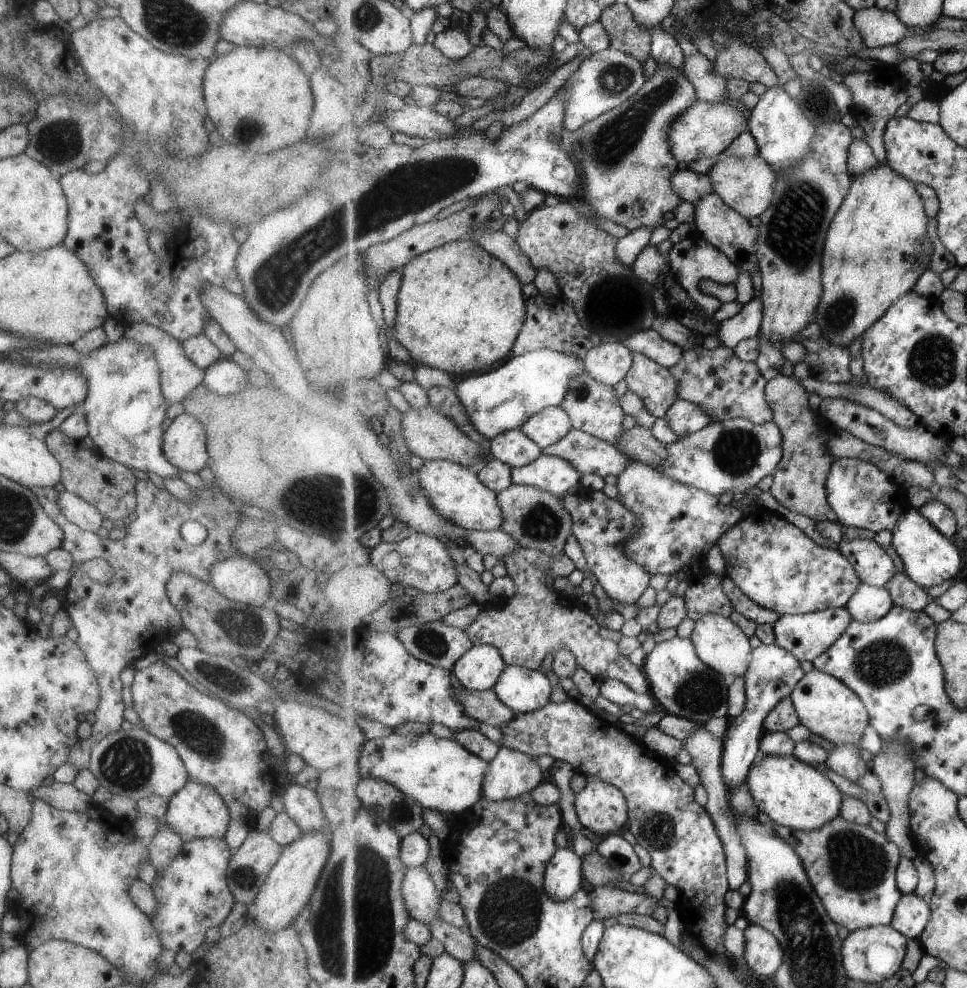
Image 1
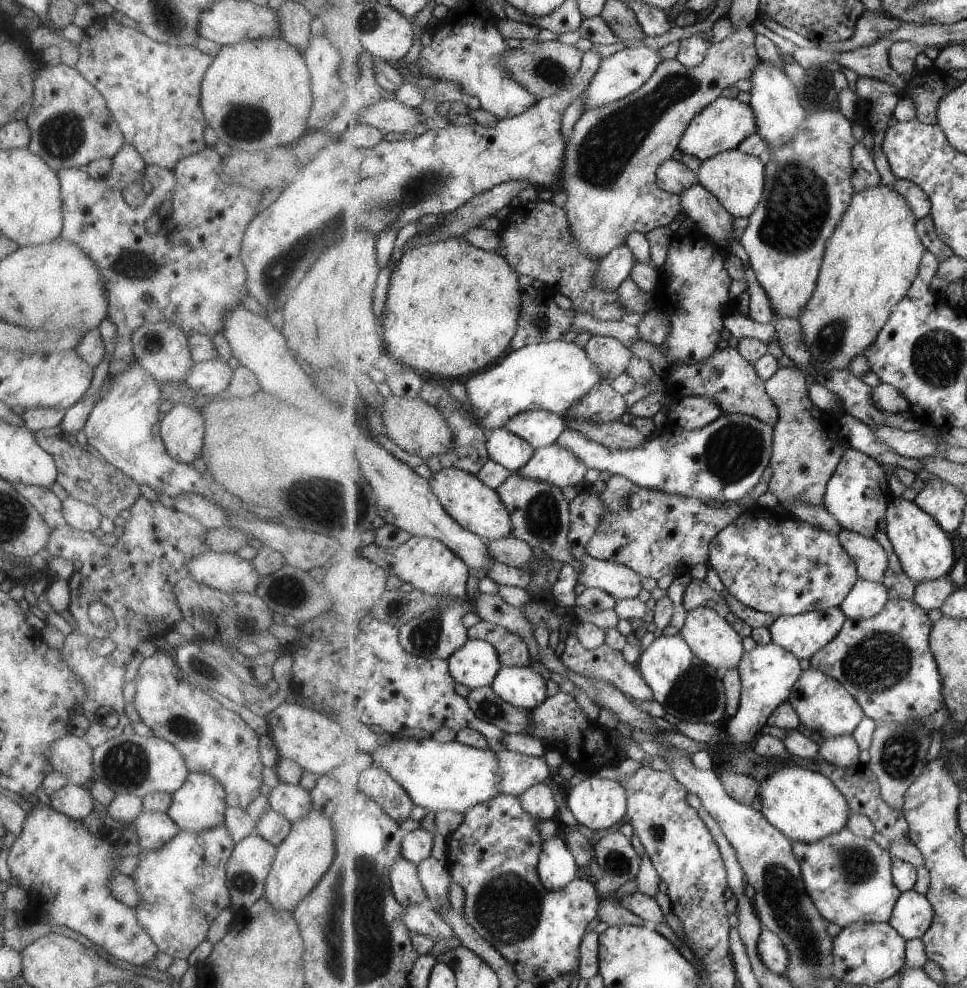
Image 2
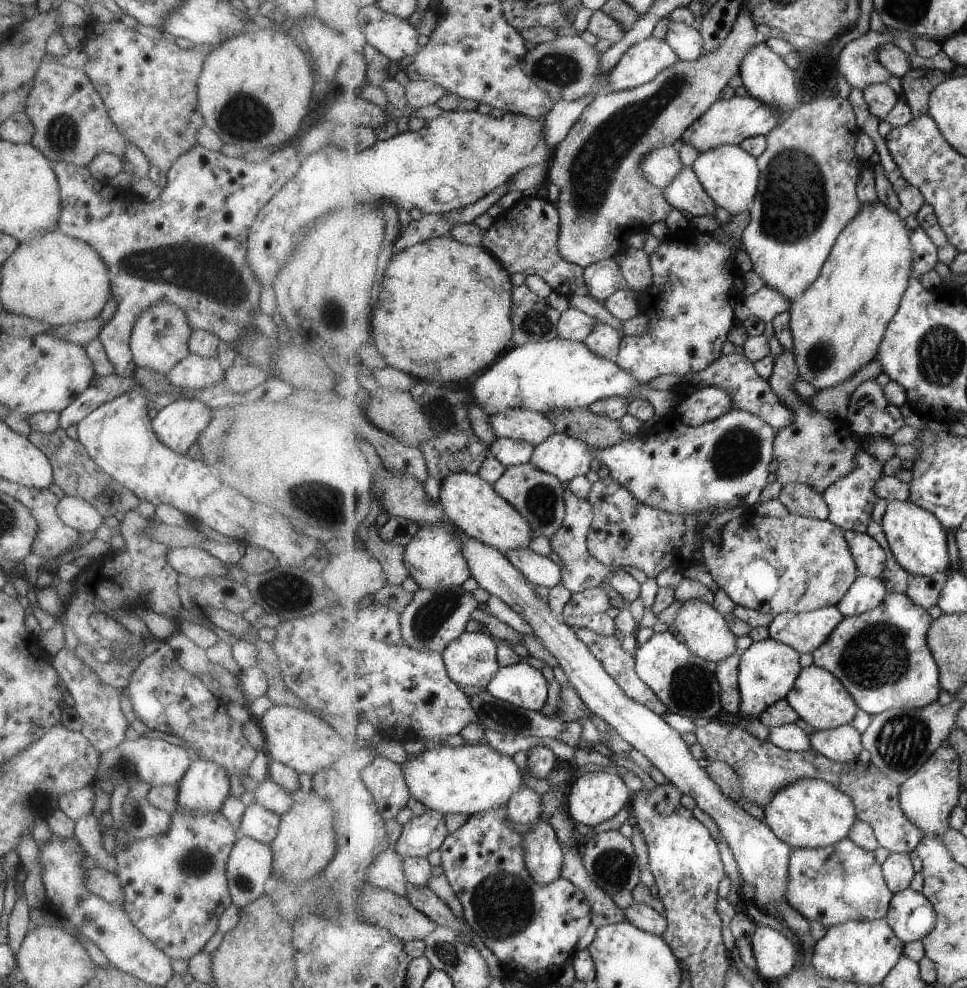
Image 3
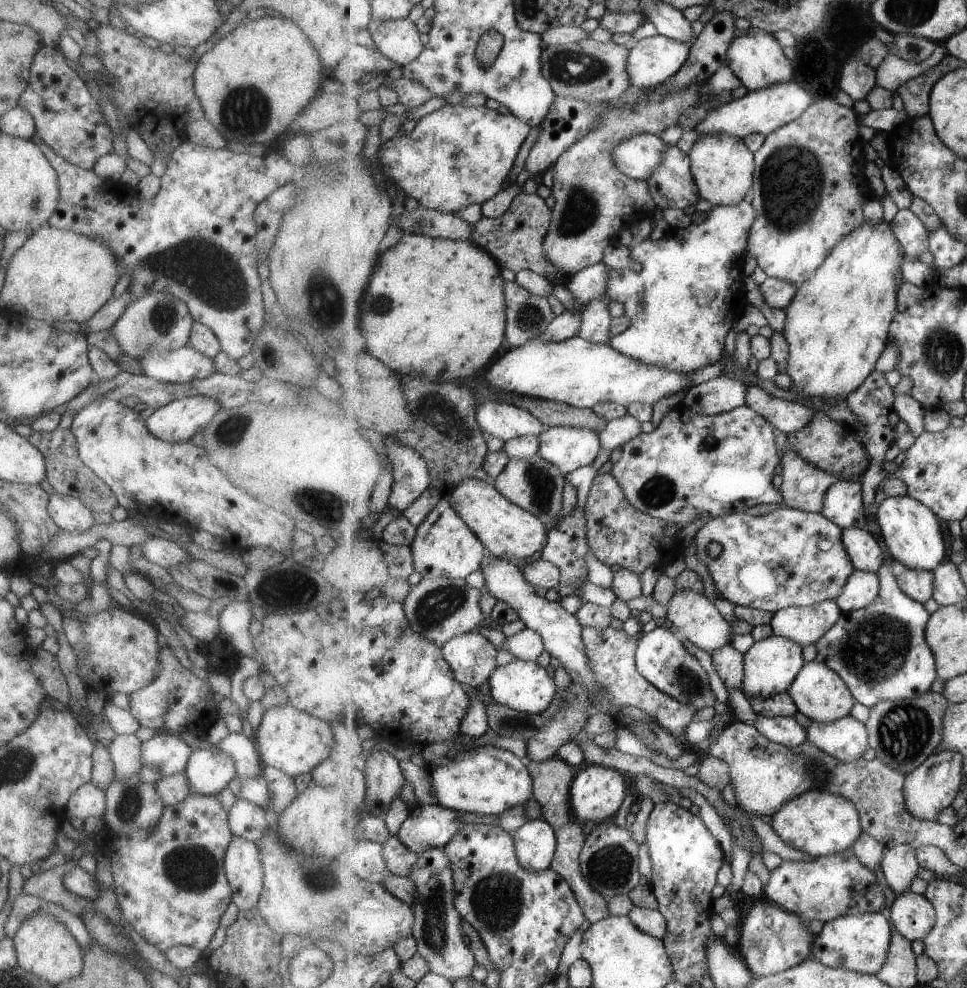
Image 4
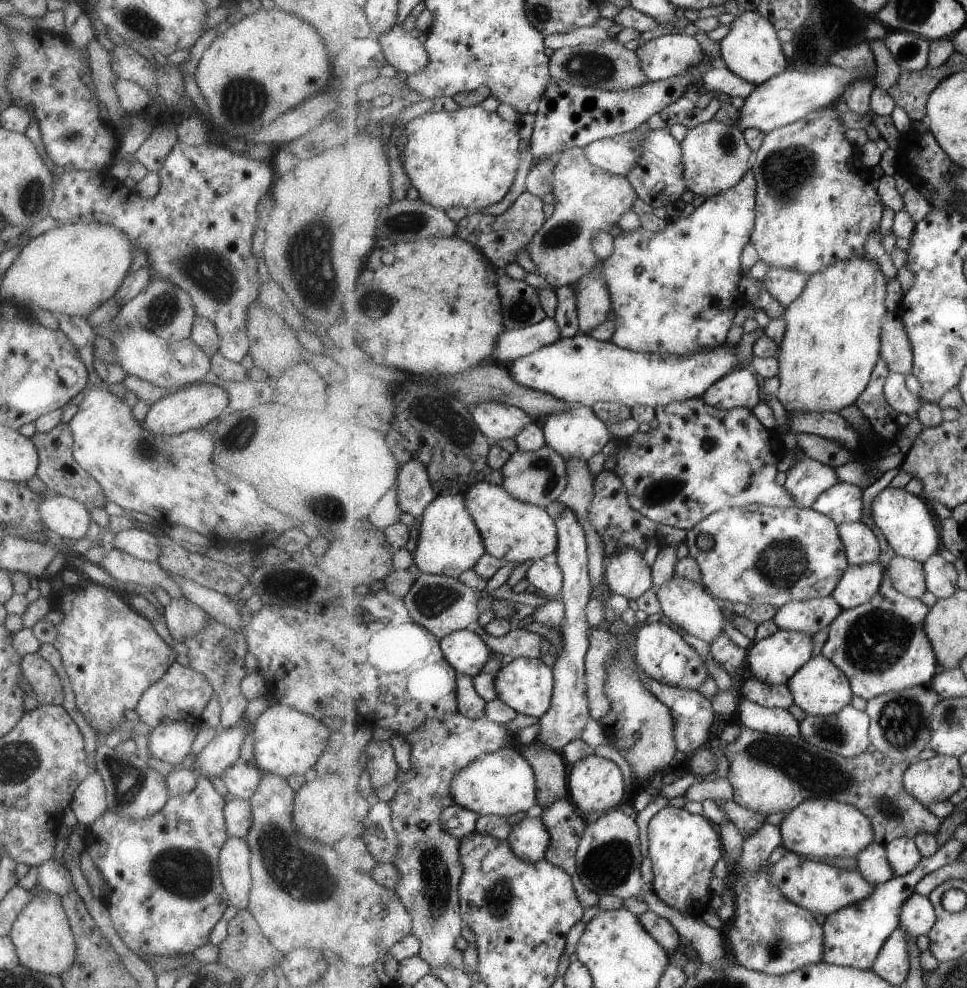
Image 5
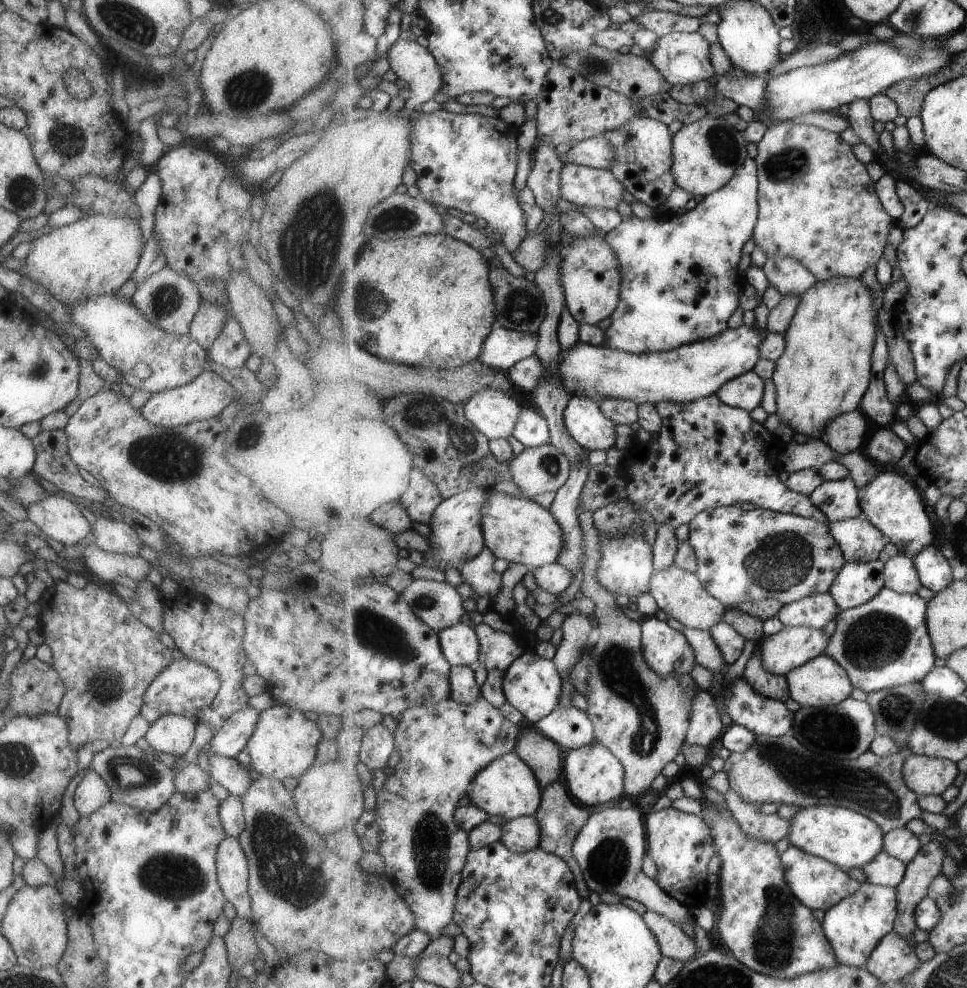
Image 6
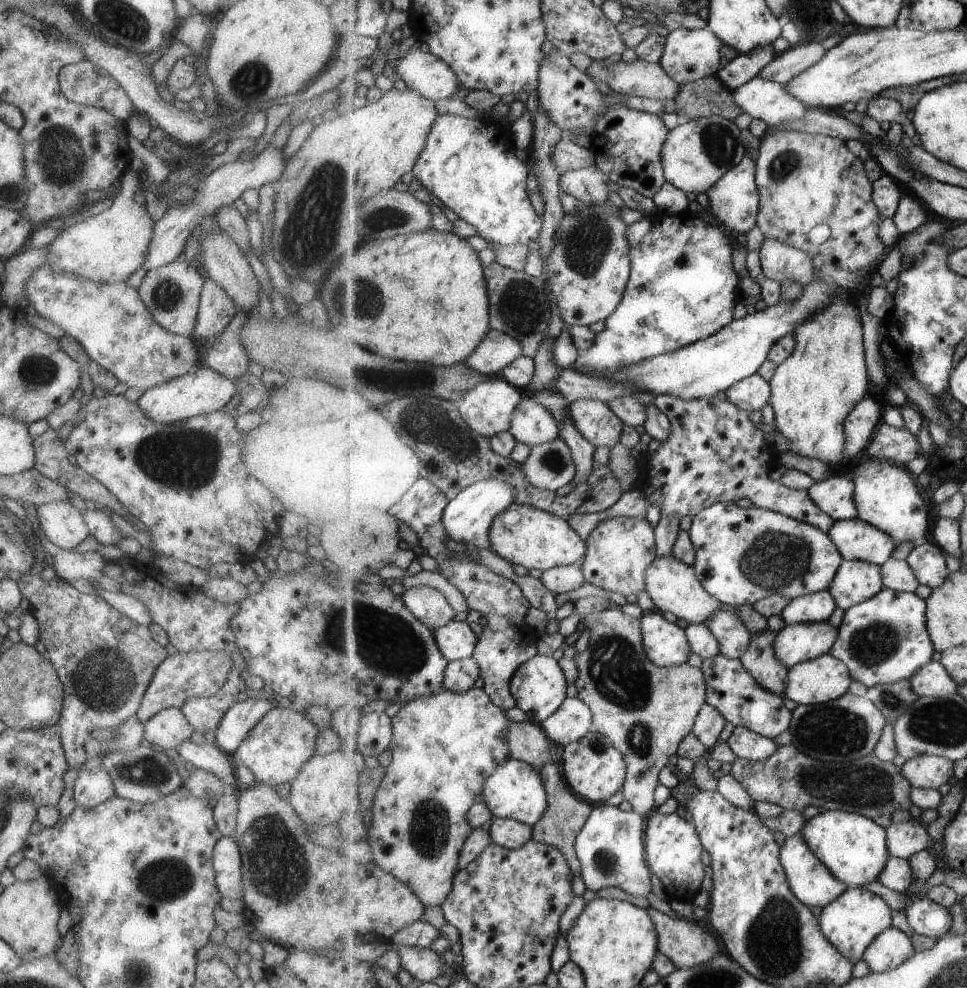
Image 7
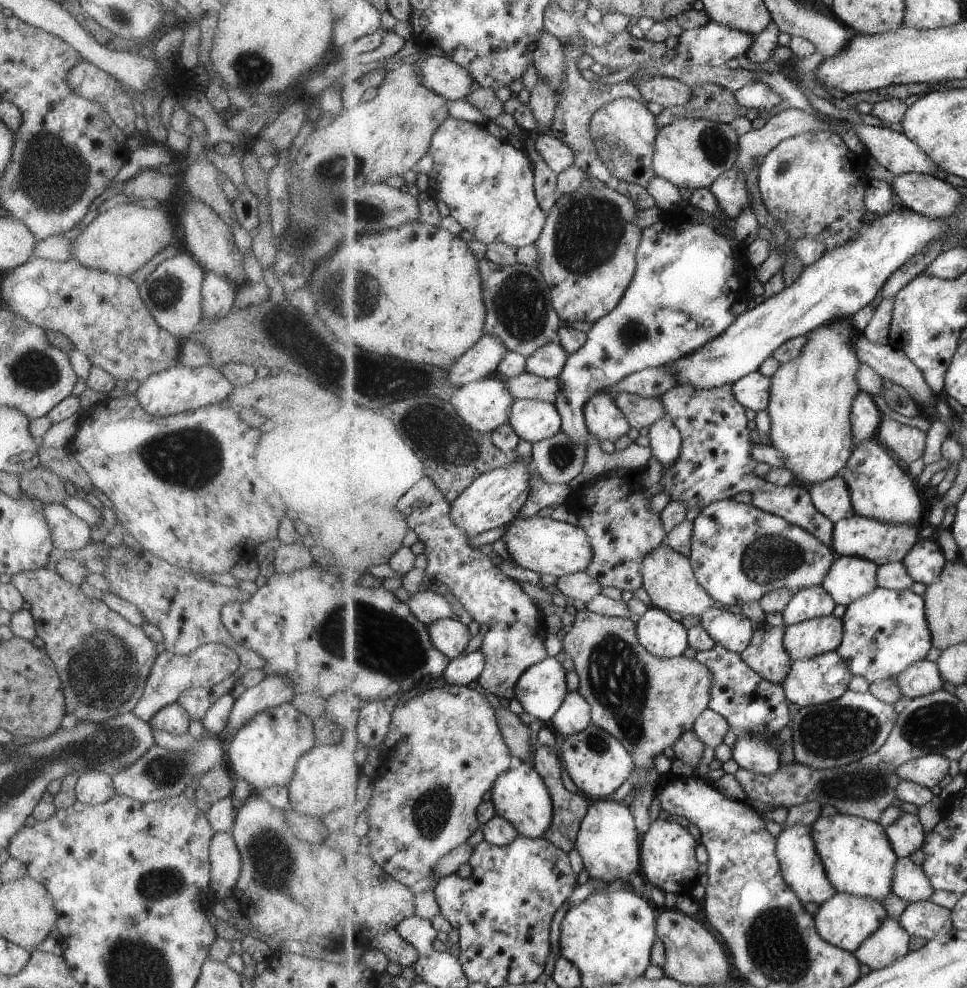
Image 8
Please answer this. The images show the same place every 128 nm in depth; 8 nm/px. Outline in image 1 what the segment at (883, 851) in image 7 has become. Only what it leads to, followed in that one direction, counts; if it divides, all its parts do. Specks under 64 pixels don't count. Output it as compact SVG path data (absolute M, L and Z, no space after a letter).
M773 754L763 755L761 760L752 765L748 775L748 782L760 810L766 813L771 819L771 823L776 826L785 826L793 830L809 832L819 830L819 828L824 828L825 824L835 820L841 814L841 808L844 805L844 794L831 782L831 778L825 776L821 770L817 770L813 765L799 760L794 755L787 757Z

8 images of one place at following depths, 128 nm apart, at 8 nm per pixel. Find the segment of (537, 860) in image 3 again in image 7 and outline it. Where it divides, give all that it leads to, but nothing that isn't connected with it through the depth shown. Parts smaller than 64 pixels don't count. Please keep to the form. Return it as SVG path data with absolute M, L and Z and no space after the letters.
M494 817L489 832L493 843L508 849L516 849L521 848L525 842L531 840L533 827L511 818Z

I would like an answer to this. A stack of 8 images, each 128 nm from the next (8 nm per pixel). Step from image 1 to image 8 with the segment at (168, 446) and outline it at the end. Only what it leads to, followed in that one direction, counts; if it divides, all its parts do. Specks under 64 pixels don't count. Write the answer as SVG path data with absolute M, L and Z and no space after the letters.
M175 364L157 374L151 374L140 382L134 392L135 398L141 408L154 417L175 416L182 412L189 412L203 406L219 405L226 403L226 398L231 394L233 385L221 374L215 366L186 367Z

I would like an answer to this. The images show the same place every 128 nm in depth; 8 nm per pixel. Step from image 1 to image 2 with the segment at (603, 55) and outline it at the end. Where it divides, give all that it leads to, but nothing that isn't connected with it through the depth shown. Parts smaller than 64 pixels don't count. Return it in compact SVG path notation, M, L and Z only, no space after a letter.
M626 47L613 53L609 57L603 58L599 70L595 72L589 88L585 90L587 98L585 98L585 110L595 110L601 106L609 106L611 101L617 102L623 97L628 97L629 94L639 90L652 76L656 73L657 66L661 64L661 54L656 52L652 47Z

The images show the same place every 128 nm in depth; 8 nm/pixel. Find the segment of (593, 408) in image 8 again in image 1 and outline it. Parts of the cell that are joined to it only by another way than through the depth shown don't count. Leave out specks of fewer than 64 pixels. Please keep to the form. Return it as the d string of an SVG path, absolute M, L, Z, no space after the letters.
M543 453L535 462L513 470L515 484L534 486L563 497L567 490L579 487L581 471L573 466L573 462Z

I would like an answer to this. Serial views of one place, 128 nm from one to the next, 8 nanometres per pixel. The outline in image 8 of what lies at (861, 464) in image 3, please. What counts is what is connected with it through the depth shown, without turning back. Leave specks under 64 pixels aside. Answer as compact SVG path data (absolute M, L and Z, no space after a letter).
M843 474L828 481L819 482L817 486L811 488L810 493L815 506L834 523L856 514L851 491Z

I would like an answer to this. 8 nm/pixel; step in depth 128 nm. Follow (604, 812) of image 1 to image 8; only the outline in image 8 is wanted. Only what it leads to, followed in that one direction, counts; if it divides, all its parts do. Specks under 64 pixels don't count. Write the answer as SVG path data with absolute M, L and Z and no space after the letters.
M593 722L585 730L563 738L560 747L566 772L578 786L579 793L591 798L592 801L611 798L615 791L627 782L633 768L636 768L636 762L628 747L619 742L608 730Z

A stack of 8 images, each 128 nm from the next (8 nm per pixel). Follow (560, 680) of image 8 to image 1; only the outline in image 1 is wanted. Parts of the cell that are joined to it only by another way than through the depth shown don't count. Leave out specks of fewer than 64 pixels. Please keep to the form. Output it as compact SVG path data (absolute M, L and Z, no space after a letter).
M508 665L494 691L515 713L537 712L551 702L553 684L538 669Z

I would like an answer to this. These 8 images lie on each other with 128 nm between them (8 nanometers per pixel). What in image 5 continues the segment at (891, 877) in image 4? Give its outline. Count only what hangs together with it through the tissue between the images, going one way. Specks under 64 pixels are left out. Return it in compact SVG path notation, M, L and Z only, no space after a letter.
M907 836L896 838L885 844L888 859L893 868L893 874L903 876L913 872L923 860L923 854L919 852L913 838Z

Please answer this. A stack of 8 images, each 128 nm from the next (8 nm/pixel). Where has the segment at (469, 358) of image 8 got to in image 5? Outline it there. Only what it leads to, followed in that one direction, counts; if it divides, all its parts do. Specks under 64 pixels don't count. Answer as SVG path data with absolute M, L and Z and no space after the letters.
M555 317L544 318L543 321L524 329L506 330L497 344L497 354L493 354L494 362L508 366L517 358L527 356L562 338L563 332Z

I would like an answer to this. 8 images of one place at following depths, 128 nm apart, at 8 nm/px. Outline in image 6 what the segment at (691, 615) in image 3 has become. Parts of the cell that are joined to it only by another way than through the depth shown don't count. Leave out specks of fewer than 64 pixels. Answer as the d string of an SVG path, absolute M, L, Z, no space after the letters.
M675 565L667 570L656 570L651 581L650 593L653 594L662 611L685 627L710 630L719 624L727 613L724 603L709 594L697 573L691 574L688 570L681 570L681 567Z

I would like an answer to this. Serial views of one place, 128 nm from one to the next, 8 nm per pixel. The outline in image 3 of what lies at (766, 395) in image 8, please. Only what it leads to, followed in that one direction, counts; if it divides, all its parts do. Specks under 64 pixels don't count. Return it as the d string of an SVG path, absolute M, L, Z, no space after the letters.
M717 386L701 388L675 407L687 426L701 426L725 416L733 409L733 395Z

